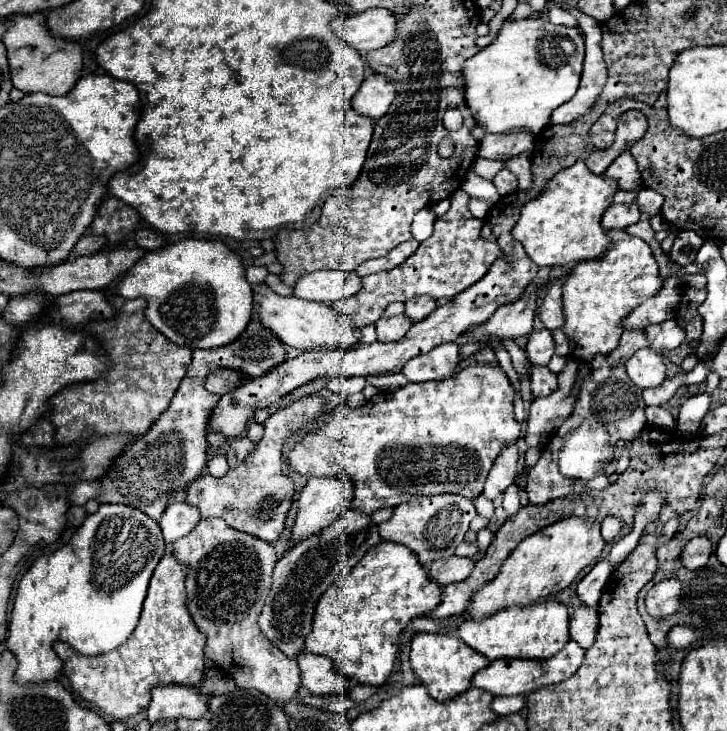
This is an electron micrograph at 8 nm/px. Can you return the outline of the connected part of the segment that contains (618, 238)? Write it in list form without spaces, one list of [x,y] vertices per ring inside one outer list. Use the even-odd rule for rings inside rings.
[[[610,230],[608,236],[612,240],[610,250],[598,258],[580,262],[564,280],[562,302],[566,324],[562,330],[576,348],[580,348],[584,360],[592,360],[596,354],[608,354],[618,348],[626,314],[646,302],[646,298],[652,298],[662,286],[660,266],[652,248],[642,238],[636,238],[626,230]]]

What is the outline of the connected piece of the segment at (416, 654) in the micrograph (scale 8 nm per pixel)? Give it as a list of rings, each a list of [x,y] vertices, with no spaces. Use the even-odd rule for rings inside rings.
[[[414,634],[410,664],[418,680],[428,688],[428,694],[438,702],[444,702],[470,690],[474,674],[484,670],[490,662],[476,650],[470,650],[470,646],[466,646],[460,638],[448,634]]]

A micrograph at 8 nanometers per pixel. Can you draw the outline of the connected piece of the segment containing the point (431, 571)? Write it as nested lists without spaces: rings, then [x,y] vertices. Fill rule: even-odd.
[[[446,558],[442,562],[434,562],[428,568],[428,578],[434,580],[440,586],[448,586],[452,582],[462,582],[470,576],[474,568],[474,560],[472,558]]]

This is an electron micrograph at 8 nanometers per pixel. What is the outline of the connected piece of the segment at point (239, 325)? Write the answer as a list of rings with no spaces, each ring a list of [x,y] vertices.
[[[184,238],[168,248],[146,252],[120,280],[124,298],[146,298],[146,318],[178,346],[218,348],[232,342],[248,326],[254,292],[246,280],[242,258],[220,240]]]

